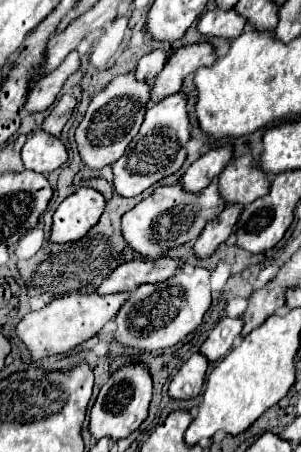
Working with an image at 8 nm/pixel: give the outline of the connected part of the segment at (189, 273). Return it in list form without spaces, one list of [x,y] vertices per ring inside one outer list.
[[[205,268],[181,270],[161,284],[141,284],[137,290],[129,292],[127,302],[115,316],[115,342],[119,342],[123,348],[135,348],[139,352],[171,348],[201,324],[209,304],[211,290],[209,272]]]

